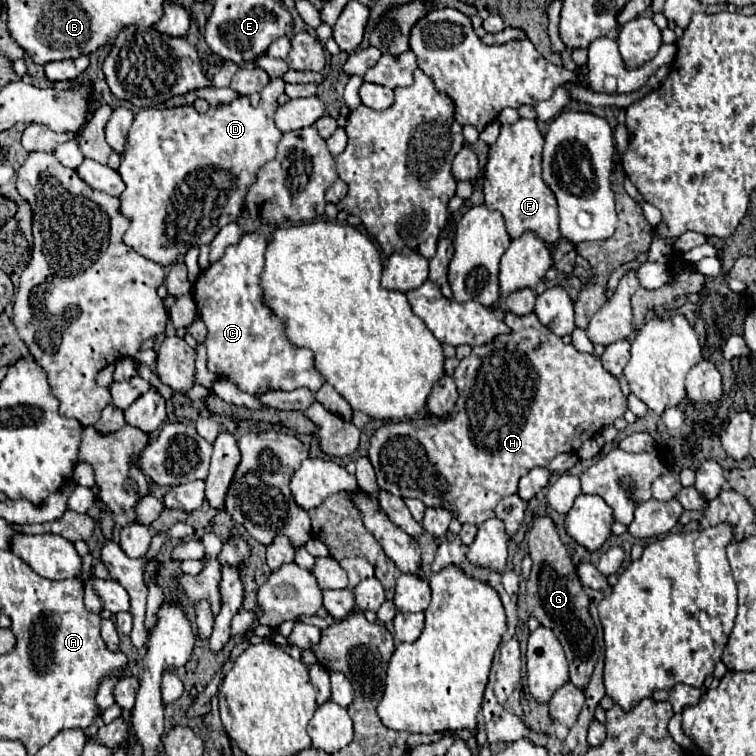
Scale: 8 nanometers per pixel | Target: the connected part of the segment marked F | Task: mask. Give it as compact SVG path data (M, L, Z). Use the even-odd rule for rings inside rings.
M521 118L515 124L501 126L501 134L487 154L483 196L487 208L499 210L503 214L507 234L513 240L525 232L533 232L549 246L555 246L561 240L557 200L541 178L541 150L543 134L539 132L535 120Z

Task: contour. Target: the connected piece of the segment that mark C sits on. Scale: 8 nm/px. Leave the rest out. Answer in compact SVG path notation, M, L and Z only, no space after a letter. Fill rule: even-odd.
M245 234L239 244L229 246L225 256L203 270L193 284L193 300L199 318L207 326L207 368L219 378L229 380L241 392L265 394L269 390L309 388L317 392L323 386L323 376L313 366L313 354L307 348L295 348L283 334L279 318L271 318L259 294L259 274L267 240L257 234Z

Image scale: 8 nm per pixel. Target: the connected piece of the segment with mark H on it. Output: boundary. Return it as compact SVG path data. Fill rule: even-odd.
M507 312L505 318L507 318L507 326L511 326L513 332L495 338L495 342L491 342L487 346L473 348L471 354L467 358L463 358L459 362L459 366L455 368L453 378L455 378L455 384L457 384L457 390L459 390L459 398L457 398L455 408L449 414L445 414L441 418L427 414L427 416L419 416L419 418L401 420L401 422L387 422L387 424L383 424L381 428L375 430L375 434L371 436L369 460L371 460L373 468L375 468L377 484L379 484L381 490L391 492L393 496L399 494L401 498L417 498L425 506L431 506L431 508L437 508L437 506L447 508L453 514L453 518L457 518L461 524L469 522L469 524L479 526L487 518L493 518L495 516L495 506L499 504L501 498L517 492L519 478L525 476L531 468L535 468L535 466L547 466L561 452L575 452L585 440L593 438L603 426L613 424L615 418L621 418L625 414L625 410L627 410L627 398L623 396L623 392L619 388L619 380L603 368L603 364L599 362L599 358L575 350L573 344L565 344L559 336L555 336L549 328L545 328L533 312L527 314L527 316L523 316L523 318L515 318L511 312Z

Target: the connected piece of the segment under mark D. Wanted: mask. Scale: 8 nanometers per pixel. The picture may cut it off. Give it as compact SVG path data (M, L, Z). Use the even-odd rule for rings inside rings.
M275 78L261 90L261 100L257 106L251 106L249 98L239 96L229 106L209 108L207 114L197 114L193 106L139 110L129 128L127 146L121 154L121 166L117 170L127 186L119 196L119 212L129 220L123 242L137 254L167 268L175 264L179 254L185 254L193 246L209 244L225 224L235 222L243 210L243 200L249 186L257 180L257 170L277 154L281 132L277 130L273 116L279 108L277 98L283 92L285 82Z

